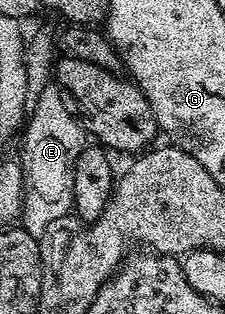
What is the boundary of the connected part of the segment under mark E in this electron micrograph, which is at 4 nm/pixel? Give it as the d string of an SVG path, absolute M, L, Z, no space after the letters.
M47 87L40 95L37 105L29 110L28 120L24 125L26 138L22 141L20 156L26 198L22 204L20 225L37 238L42 237L49 225L56 223L56 219L67 216L74 207L74 168L76 155L80 155L84 144L84 129L64 97L62 102L61 96L63 94L57 88Z

